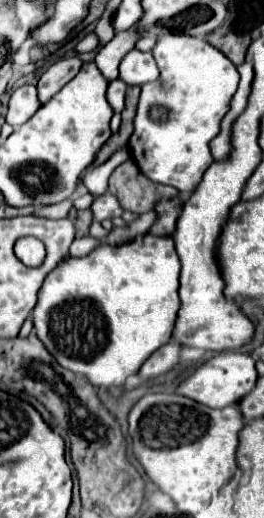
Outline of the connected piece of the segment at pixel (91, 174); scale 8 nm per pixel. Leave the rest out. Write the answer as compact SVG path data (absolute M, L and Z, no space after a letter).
M127 148L119 150L117 156L111 156L105 164L89 170L89 172L85 174L85 178L83 178L83 184L87 186L89 194L93 194L93 196L103 196L103 194L107 192L107 182L109 182L109 176L111 176L113 168L115 168L117 164L121 164L125 158L129 158L129 150L127 150Z

